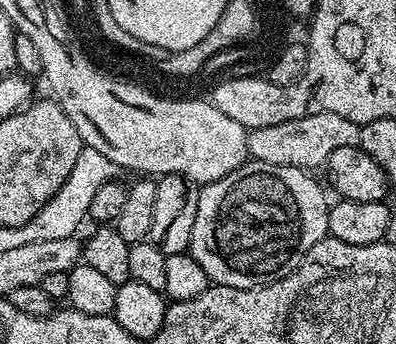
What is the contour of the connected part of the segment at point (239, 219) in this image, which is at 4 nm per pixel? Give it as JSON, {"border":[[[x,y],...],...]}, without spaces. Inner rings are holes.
{"border":[[[250,159],[241,163],[236,170],[220,177],[222,183],[215,180],[207,183],[208,191],[201,188],[198,198],[202,207],[196,205],[196,222],[192,224],[189,255],[208,273],[211,284],[219,287],[252,289],[288,277],[300,265],[300,261],[316,245],[316,241],[327,238],[330,207],[326,195],[322,192],[323,184],[313,179],[309,170],[284,165],[268,165],[259,159]]]}

